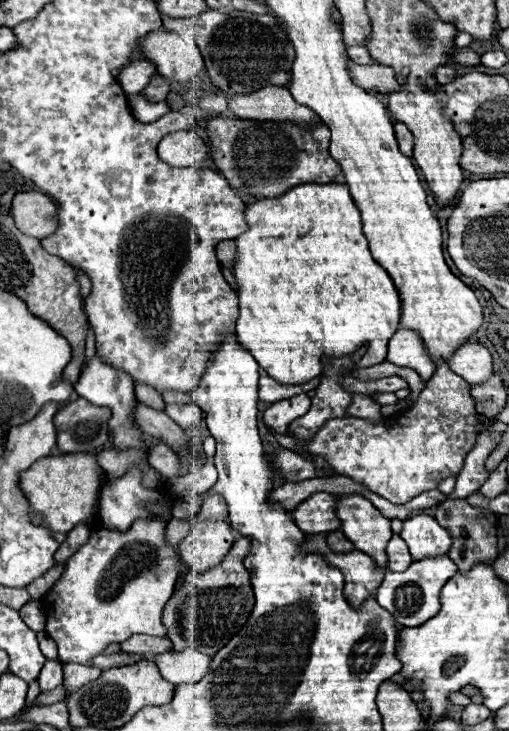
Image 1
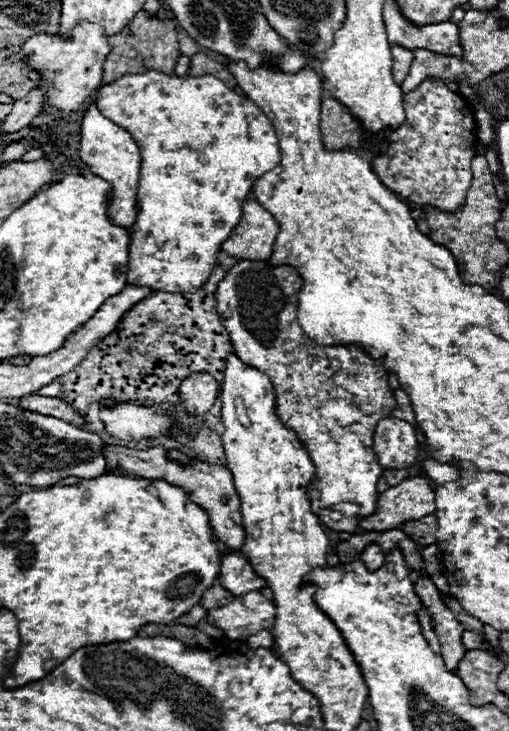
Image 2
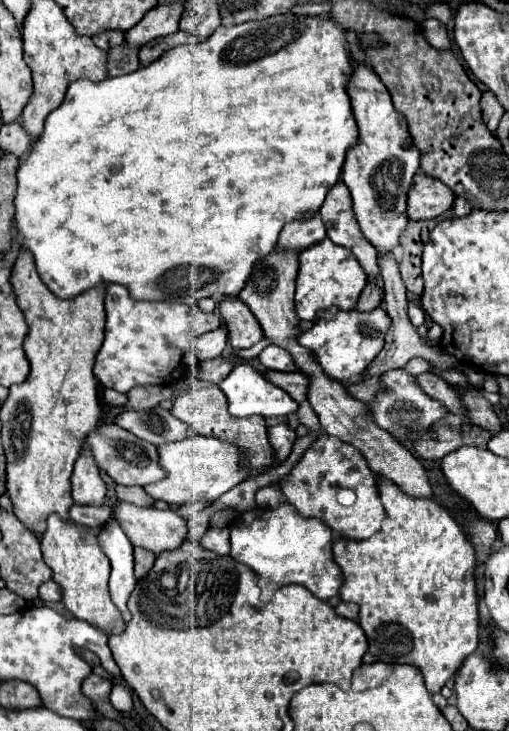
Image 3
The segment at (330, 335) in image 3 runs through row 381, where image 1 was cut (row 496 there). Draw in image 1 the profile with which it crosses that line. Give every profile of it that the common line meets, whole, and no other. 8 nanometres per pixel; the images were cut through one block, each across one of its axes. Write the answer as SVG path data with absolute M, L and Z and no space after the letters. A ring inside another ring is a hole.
M358 494L338 496L336 516L342 520L342 532L354 542L356 550L370 554L380 568L386 568L386 546L392 538L390 520Z

